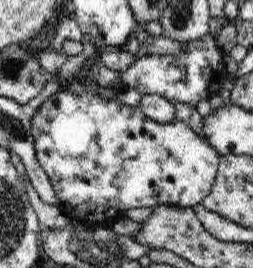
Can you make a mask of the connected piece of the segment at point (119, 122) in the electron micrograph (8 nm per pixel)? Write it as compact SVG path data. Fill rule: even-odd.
M95 53L90 56L83 66L85 72L84 79L74 78L72 81L66 81L66 85L62 86L58 92L52 94L48 100L43 102L40 107L34 112L30 120L32 125L32 136L34 136L35 152L38 162L42 166L42 169L46 172L46 175L51 181L52 187L57 194L57 198L60 200L61 208L64 216L69 220L74 220L78 224L85 225L87 227L98 227L109 225L116 221L116 217L119 212L126 212L129 209L134 208L151 208L158 205L172 205L176 207L190 207L193 208L196 204L202 203L205 196L208 196L210 189L216 180L218 174L218 164L220 164L220 155L218 151L212 148L208 143L204 142L202 138L196 132L192 131L192 128L188 126L185 121L174 121L161 123L151 118L148 118L139 107L132 107L124 105L117 98L106 99L96 94L93 87L98 85L96 81L92 81L92 78L87 75L88 65L93 65L99 62L100 53Z

